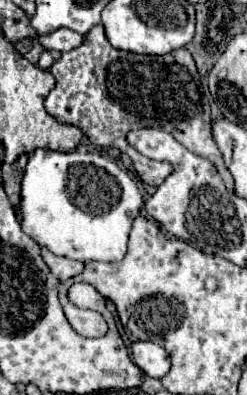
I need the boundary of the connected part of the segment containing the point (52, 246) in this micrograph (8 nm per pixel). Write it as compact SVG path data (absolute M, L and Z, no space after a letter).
M36 149L28 155L28 165L24 169L24 177L22 177L22 183L20 183L20 215L22 215L22 227L24 227L24 233L30 235L38 245L42 247L48 247L54 255L64 255L68 259L76 259L76 261L120 261L124 255L126 255L126 243L128 243L128 235L130 235L130 227L132 227L132 219L136 219L144 199L142 199L142 193L140 189L136 187L136 183L128 177L126 171L122 171L116 162L106 155L82 152L77 149L72 151L52 151L52 149Z

